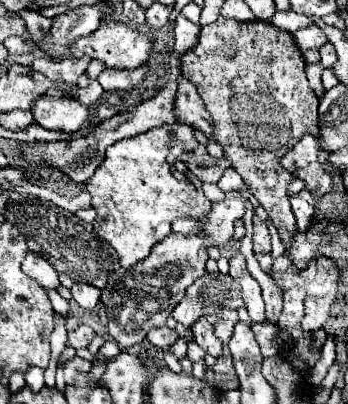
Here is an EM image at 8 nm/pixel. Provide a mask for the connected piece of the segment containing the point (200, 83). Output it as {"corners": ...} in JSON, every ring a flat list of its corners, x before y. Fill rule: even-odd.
{"corners":[[219,16,217,22,201,28,199,42,181,56,181,72,197,86,211,114,213,138,223,146,231,168,269,212,279,235,292,238,298,232,287,196,287,184,293,176,279,162,305,134,319,132,319,98,309,88,303,54,293,36,265,20,237,22]]}

